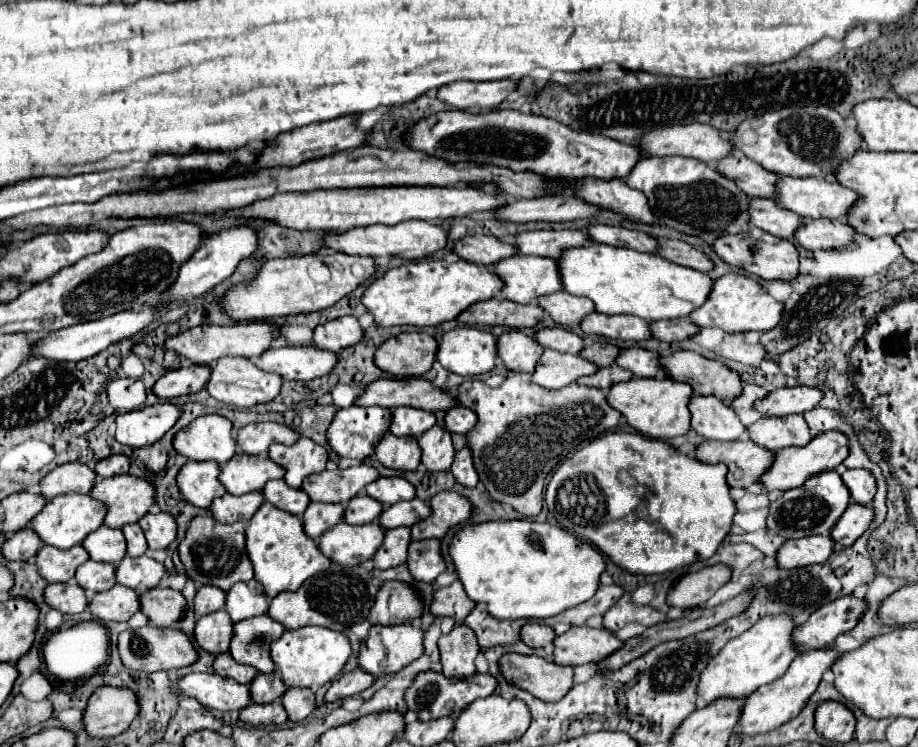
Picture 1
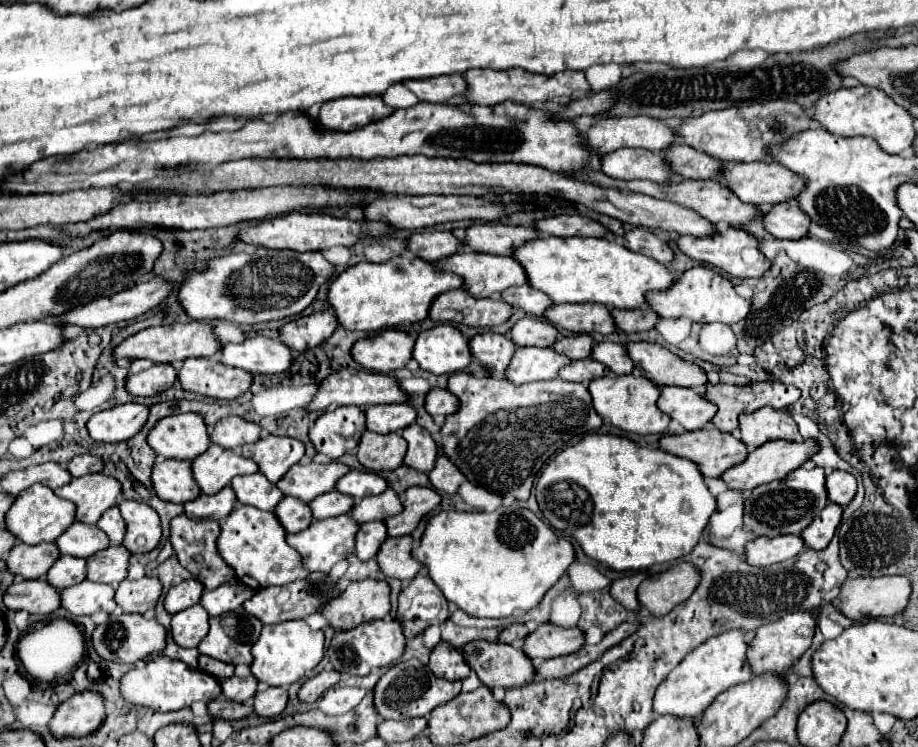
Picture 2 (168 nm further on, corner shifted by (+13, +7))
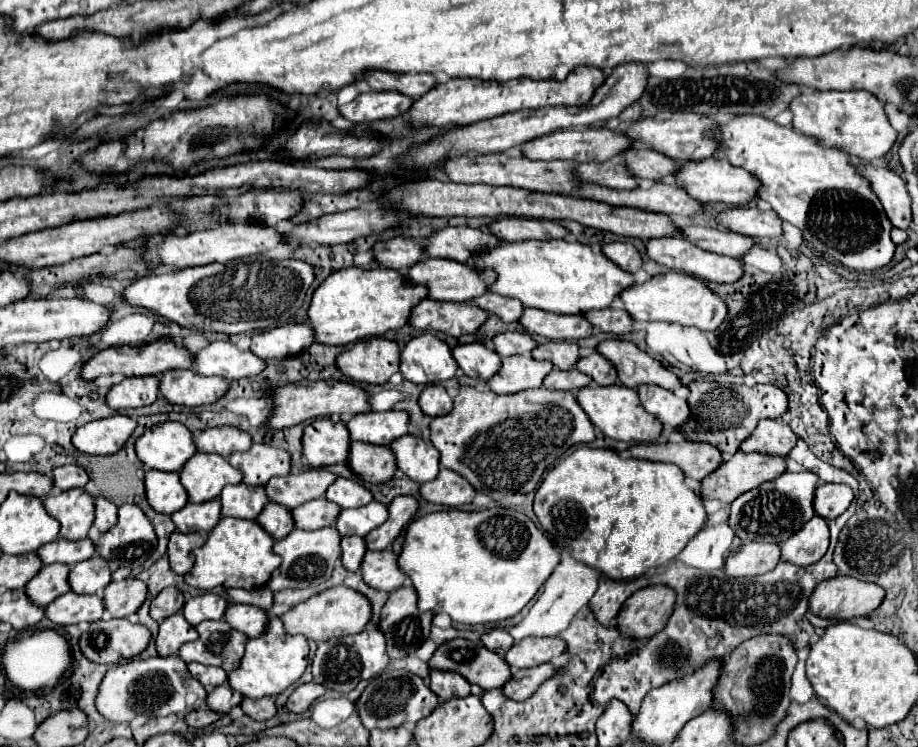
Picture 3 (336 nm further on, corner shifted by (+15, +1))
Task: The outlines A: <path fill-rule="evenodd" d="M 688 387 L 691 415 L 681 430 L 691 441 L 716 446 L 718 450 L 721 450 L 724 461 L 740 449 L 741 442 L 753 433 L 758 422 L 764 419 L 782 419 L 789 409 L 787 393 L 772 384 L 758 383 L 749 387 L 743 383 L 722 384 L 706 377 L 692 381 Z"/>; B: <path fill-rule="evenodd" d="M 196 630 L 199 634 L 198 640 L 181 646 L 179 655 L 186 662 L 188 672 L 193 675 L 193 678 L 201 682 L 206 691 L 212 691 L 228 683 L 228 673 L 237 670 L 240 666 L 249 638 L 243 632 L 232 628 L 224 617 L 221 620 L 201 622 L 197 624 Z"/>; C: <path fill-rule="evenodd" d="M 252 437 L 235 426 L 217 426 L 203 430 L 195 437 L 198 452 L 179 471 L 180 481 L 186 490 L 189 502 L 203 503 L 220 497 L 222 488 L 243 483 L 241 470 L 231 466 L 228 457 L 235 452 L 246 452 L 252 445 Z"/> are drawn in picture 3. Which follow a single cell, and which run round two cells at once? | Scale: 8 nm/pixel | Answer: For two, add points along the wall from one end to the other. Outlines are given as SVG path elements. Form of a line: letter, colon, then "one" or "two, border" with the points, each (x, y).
A: one
B: two, border (187, 665), (190, 662), (197, 661), (206, 665), (215, 665), (227, 673)
C: two, border (198, 451), (218, 453), (227, 458)

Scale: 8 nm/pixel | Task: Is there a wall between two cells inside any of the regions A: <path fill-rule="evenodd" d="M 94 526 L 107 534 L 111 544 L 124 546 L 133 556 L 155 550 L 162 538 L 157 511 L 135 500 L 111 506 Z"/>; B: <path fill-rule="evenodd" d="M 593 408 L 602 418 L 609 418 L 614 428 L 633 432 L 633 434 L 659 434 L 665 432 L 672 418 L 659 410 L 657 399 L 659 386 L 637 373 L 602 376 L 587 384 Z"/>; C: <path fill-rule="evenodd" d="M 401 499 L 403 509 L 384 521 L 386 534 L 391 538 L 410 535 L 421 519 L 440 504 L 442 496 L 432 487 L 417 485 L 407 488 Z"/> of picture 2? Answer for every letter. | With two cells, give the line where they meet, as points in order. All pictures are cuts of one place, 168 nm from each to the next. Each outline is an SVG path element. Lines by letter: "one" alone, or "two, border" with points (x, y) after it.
A: two, border (118, 506), (120, 516), (125, 524), (125, 531), (121, 540), (122, 544)
B: one
C: one

